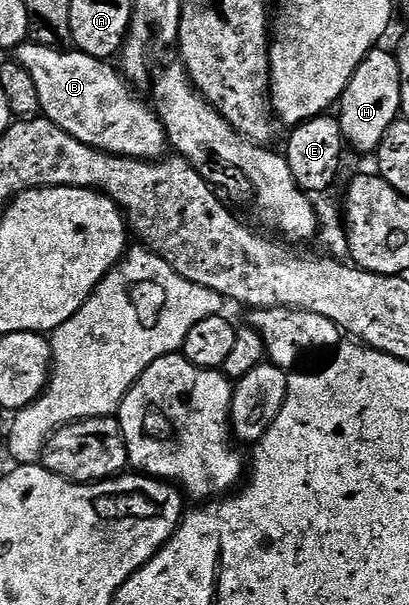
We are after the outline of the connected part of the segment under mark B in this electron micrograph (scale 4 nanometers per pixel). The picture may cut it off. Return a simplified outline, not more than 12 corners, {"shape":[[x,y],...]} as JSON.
{"shape":[[18,46],[41,116],[104,153],[167,152],[157,113],[115,66]]}

